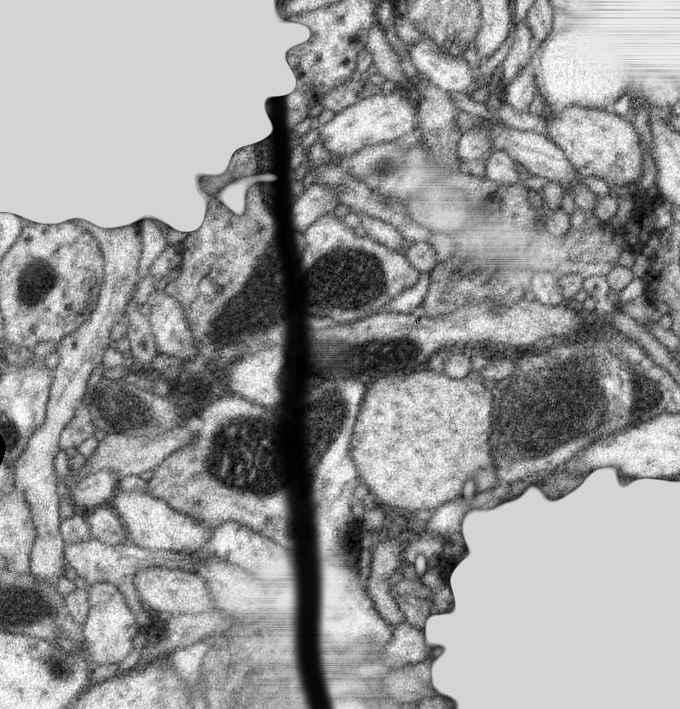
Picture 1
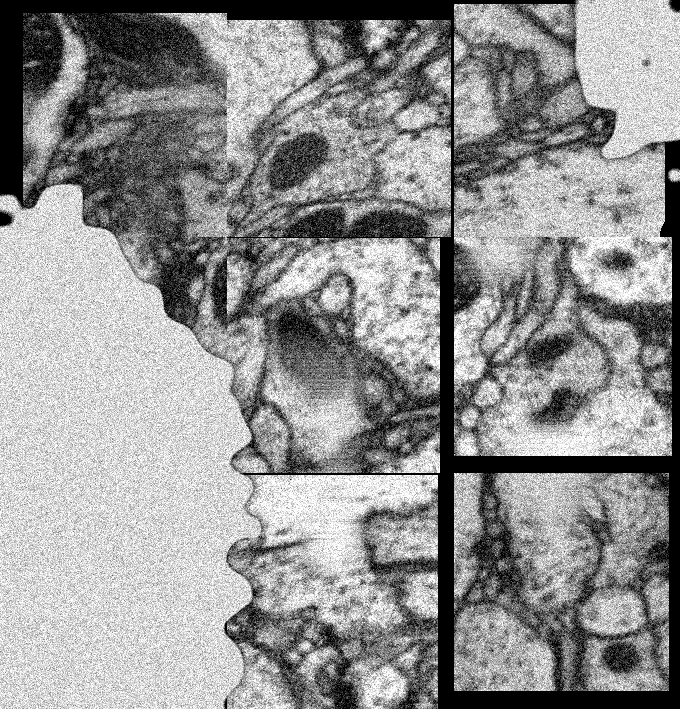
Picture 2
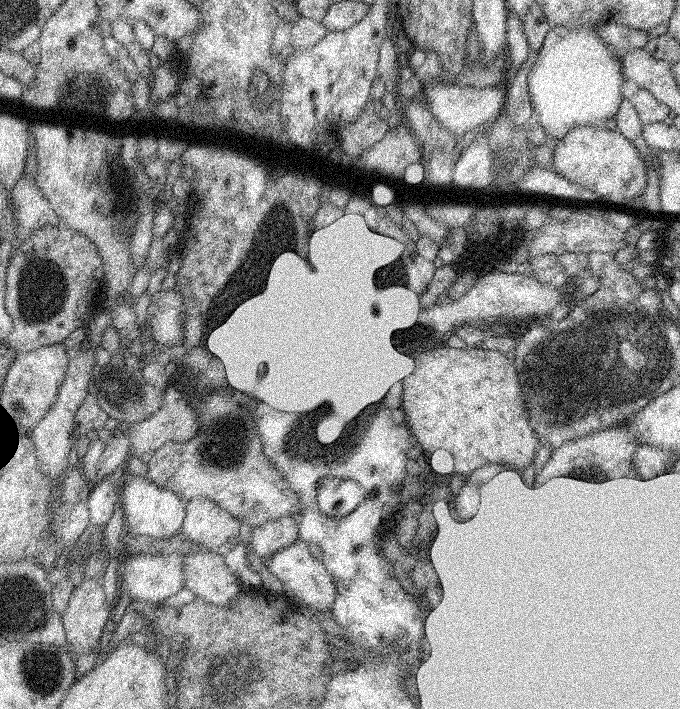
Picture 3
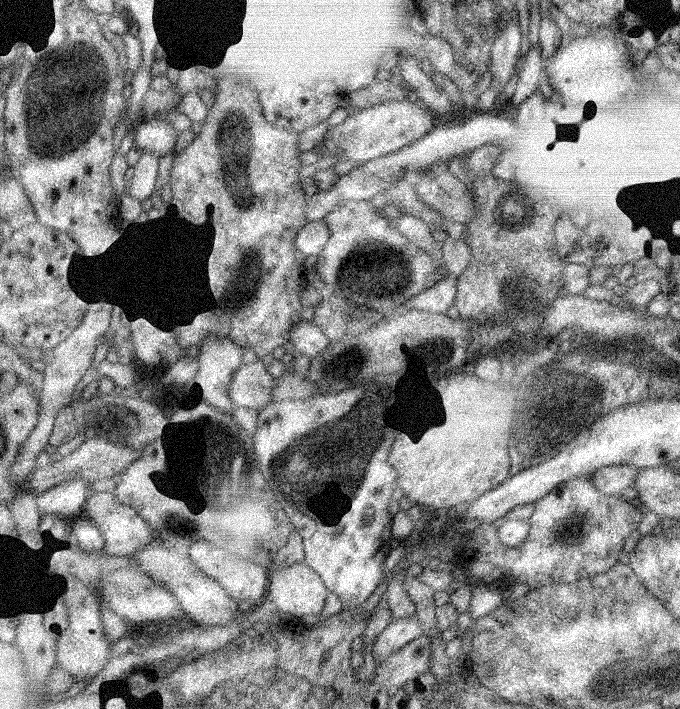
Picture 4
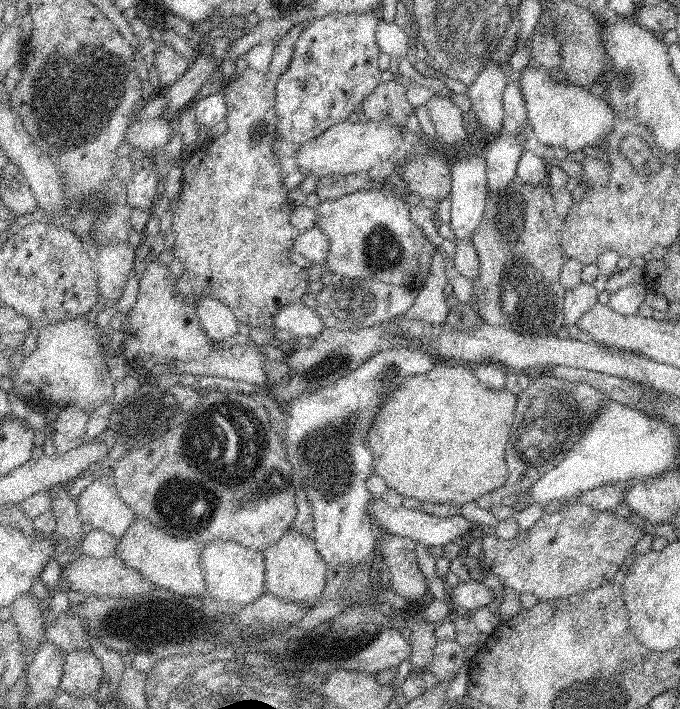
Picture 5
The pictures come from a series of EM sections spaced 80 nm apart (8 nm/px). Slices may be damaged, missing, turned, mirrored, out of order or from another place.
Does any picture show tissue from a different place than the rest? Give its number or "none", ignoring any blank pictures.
2

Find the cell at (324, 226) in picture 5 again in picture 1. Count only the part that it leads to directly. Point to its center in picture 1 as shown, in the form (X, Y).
(347, 279)

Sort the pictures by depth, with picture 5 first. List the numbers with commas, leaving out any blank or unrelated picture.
5, 4, 1, 3

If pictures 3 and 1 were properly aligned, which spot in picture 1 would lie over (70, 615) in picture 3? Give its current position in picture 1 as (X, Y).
(87, 616)

